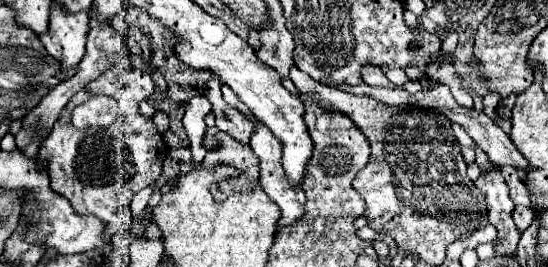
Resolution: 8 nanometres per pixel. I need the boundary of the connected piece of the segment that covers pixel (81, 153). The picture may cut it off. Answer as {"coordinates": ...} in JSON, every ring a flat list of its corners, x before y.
{"coordinates":[[100,76,98,80,94,80,92,84,88,84,84,90,80,90,78,94,74,94,70,98,70,104,64,106,60,118,54,124,54,130,50,132,50,136,46,140,42,140,40,150,38,150,38,166,40,170,44,170,50,178,50,188,58,194,62,194,64,198,70,200,70,204,74,206,74,210,78,214,94,214,100,220,106,220,108,228,110,228,110,236,116,232,130,232,130,200,132,196,144,188,156,182,156,178,162,172,162,162,166,156,166,142,164,136,156,130,152,120,146,120,136,108,132,112,126,114,126,134,124,136,116,136,112,134,112,138,92,138,90,130,78,130,72,124,72,110,86,102,90,96,94,94,112,94,118,86,114,82,110,82,106,76]]}

